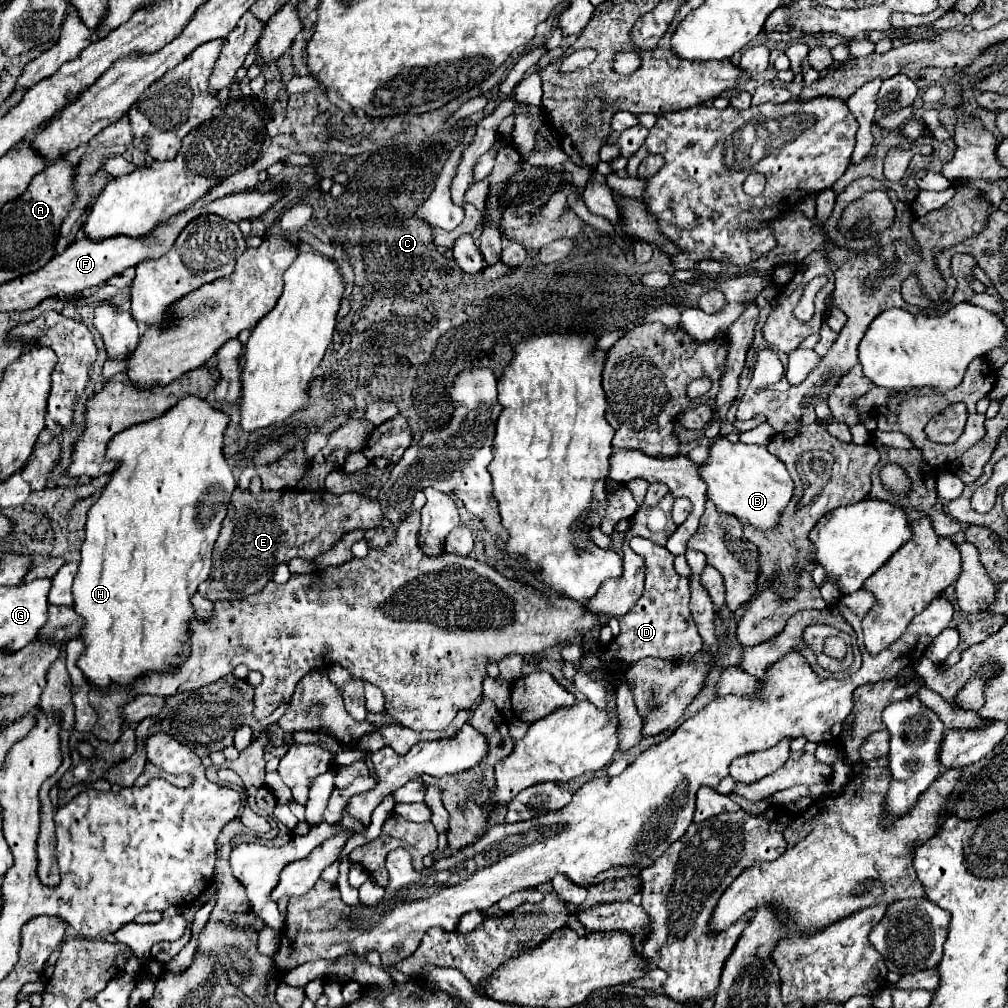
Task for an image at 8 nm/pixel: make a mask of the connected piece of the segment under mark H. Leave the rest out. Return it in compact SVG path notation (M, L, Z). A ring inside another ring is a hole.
M186 396L182 398L176 406L172 406L168 412L164 412L164 416L142 422L142 424L134 424L122 432L118 432L106 446L106 460L116 462L114 472L110 474L110 482L108 486L102 490L100 498L94 502L94 506L88 510L88 522L86 522L86 540L82 544L82 560L80 560L80 568L72 586L72 594L74 594L74 610L84 618L84 630L82 630L82 638L86 642L86 650L84 654L78 658L78 668L84 672L84 676L98 688L102 688L102 692L90 690L90 704L94 706L96 714L98 714L98 722L92 730L94 736L98 736L100 740L108 740L114 742L120 736L120 728L122 728L122 718L120 718L120 706L126 704L126 700L132 700L132 696L126 692L128 686L144 676L146 672L166 672L170 668L174 668L174 664L178 664L178 660L182 660L182 656L186 656L186 644L180 644L182 640L186 640L186 624L196 616L194 608L190 604L190 596L196 592L198 584L204 582L210 574L212 568L212 546L218 538L220 532L220 524L226 516L226 506L230 502L230 496L236 488L236 478L224 458L222 452L222 444L224 444L224 432L228 428L228 414L212 408L206 400L198 398L198 396ZM110 682L116 682L120 688L112 694L106 694Z

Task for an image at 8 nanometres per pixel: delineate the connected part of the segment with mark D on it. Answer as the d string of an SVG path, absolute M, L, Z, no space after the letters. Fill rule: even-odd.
M630 538L630 548L646 558L646 586L636 606L618 618L622 628L620 636L614 638L608 646L602 646L602 660L606 660L606 668L626 668L646 656L674 660L684 654L692 656L700 652L702 638L688 608L688 578L676 574L672 564L674 554L662 546L652 544L646 538Z

